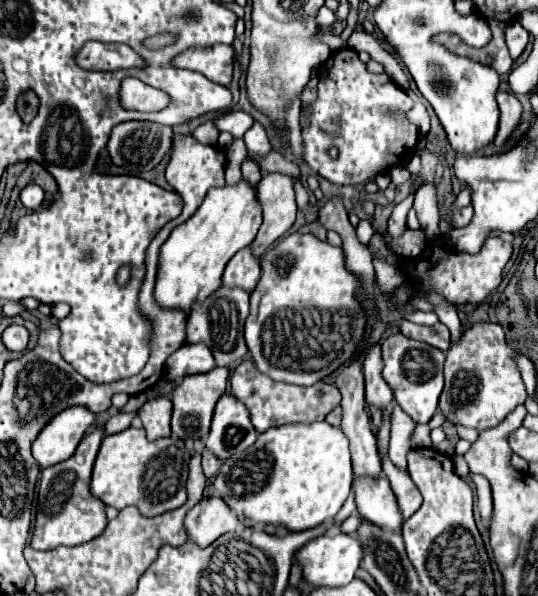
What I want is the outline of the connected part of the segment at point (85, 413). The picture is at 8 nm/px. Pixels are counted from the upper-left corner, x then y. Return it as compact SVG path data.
M70 406L56 414L36 436L32 454L38 458L40 468L54 466L70 458L82 440L84 432L96 422L96 414L86 406Z

